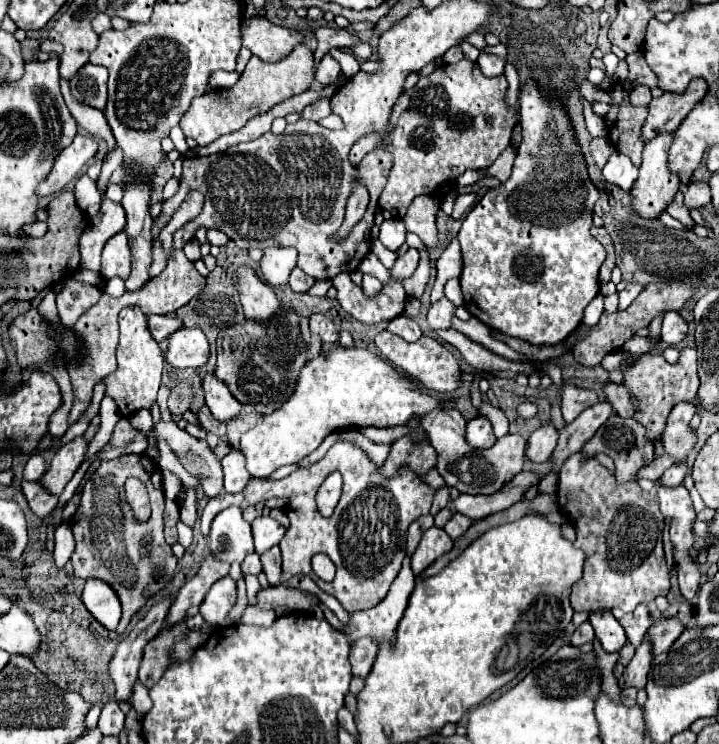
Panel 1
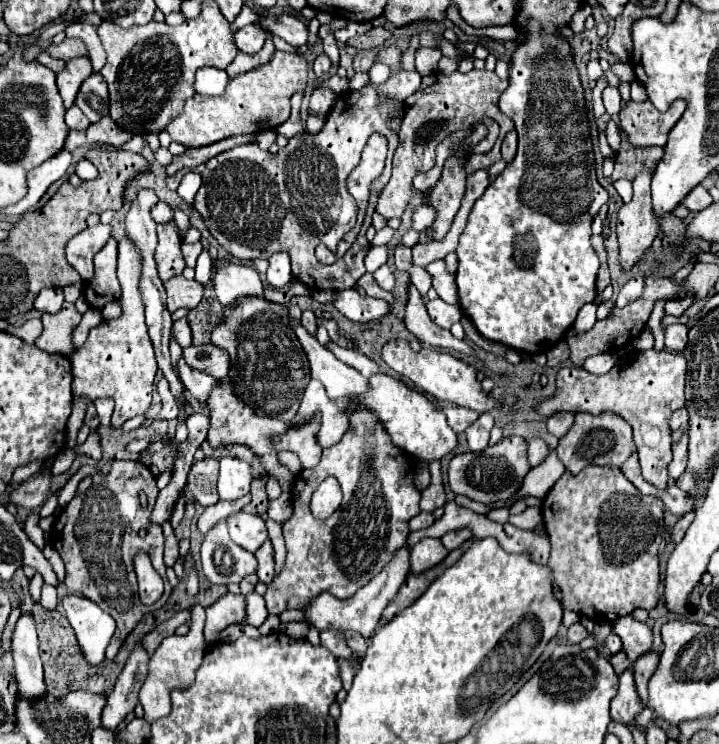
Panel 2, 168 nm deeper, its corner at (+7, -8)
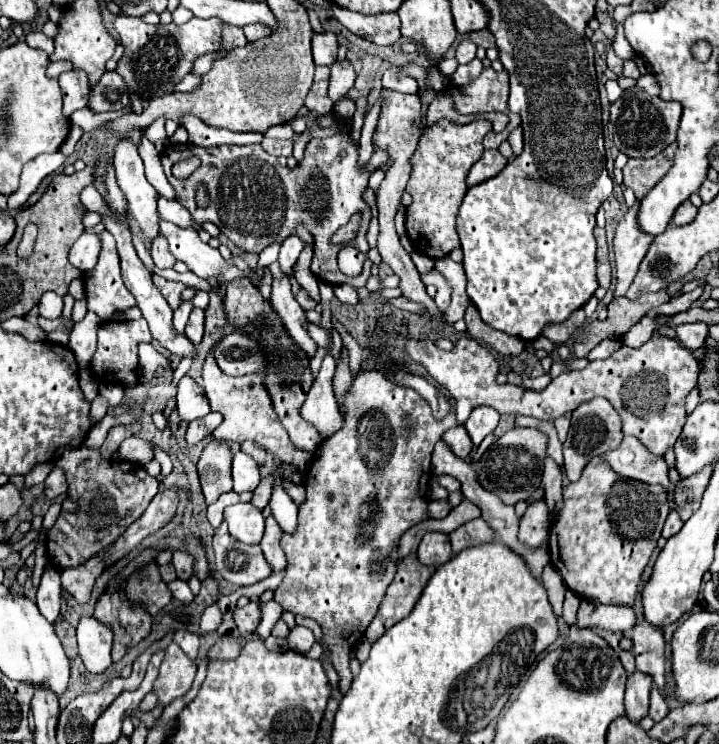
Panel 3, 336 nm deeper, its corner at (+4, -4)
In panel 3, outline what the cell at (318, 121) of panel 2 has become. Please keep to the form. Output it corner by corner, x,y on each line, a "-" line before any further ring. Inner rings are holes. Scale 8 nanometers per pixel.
315,67
315,81
305,99
305,107
311,113
331,113
333,101
327,97
329,87
329,67

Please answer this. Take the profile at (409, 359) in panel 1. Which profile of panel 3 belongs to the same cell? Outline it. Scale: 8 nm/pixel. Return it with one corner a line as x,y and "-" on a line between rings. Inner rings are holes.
653,335
639,349
623,345
611,357
603,361
591,361
581,371
561,373
543,391
499,385
495,381
499,363
483,345
469,337
459,339
451,351
437,349
429,339
407,339
405,351
415,363
423,365
437,381
437,385
441,385
455,399
459,426
463,426
471,411
481,405
489,405
499,413
531,415
543,421
553,421
565,413
575,411
581,403
593,397
605,397
619,411
623,433
637,437
651,451
651,455
665,455
679,439
687,419
683,407
685,397
697,385
699,373
699,363
691,351
687,351
679,341
659,335

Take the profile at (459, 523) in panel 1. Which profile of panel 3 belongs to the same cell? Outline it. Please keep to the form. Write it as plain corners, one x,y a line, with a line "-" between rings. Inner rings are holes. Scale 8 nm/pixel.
473,519
473,521
467,521
463,527
455,529
453,533
449,533
449,537
451,537
453,553
461,553
467,547
493,541
495,535
493,535
491,527
483,519

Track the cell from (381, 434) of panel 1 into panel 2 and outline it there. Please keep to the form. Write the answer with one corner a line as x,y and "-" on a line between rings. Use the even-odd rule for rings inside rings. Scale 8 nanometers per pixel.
440,461
430,463
430,473
432,473
432,481
422,491
422,499
420,499
420,509
428,511
428,513
432,513
438,507
444,507
444,503
446,503
444,485
442,485
442,473
440,473

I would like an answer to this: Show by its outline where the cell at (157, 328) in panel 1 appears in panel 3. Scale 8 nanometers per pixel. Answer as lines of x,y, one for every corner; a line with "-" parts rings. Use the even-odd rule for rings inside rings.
193,309
189,315
189,323
185,327
185,335
193,345
201,343
203,337
203,309

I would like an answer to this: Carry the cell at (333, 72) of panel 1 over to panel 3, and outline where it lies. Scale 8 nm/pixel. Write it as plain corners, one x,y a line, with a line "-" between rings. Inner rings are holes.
331,31
313,35
313,59
315,65
333,65
337,59
337,37

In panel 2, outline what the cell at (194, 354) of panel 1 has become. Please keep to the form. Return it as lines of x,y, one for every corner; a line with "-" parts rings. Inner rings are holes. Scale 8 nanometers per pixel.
206,343
206,345
200,345
200,347
196,347
196,345
186,347
184,359
190,367
196,367
198,371
204,371
204,373
216,377
218,381
228,377
230,357
224,349
220,349
212,343

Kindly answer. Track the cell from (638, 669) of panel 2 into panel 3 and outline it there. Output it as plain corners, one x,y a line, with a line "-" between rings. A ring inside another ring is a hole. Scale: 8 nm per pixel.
635,671
627,677
627,693
625,693
625,711
633,721
641,721
649,711
649,693
653,681
651,675

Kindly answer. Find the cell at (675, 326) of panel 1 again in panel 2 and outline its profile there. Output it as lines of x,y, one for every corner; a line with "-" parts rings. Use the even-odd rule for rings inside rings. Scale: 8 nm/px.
668,325
666,327
666,349
668,351
684,351
686,343
688,343
686,325

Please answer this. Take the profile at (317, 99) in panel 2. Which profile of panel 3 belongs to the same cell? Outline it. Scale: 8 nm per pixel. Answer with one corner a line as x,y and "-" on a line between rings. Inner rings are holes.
349,61
331,65
331,83
329,83
329,99
339,101
355,83
355,69

